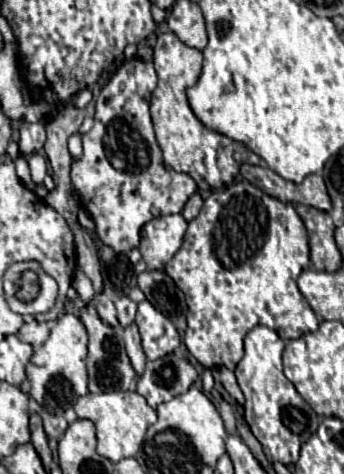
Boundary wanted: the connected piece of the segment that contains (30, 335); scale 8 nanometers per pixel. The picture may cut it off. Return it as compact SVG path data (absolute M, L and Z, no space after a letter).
M29 321L29 323L23 323L17 337L21 341L29 343L33 349L39 349L45 343L45 339L49 337L49 327L45 323L39 323L39 321Z

